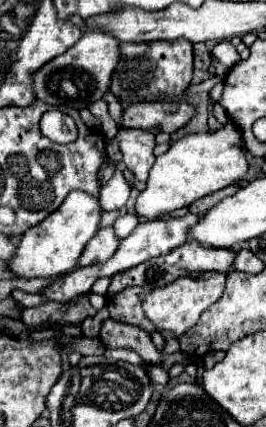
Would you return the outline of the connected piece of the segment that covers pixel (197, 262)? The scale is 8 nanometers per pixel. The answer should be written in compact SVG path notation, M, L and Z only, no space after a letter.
M188 241L182 247L170 251L168 255L154 257L150 261L144 261L144 263L132 267L132 269L126 269L126 271L114 275L110 289L108 289L108 295L114 295L116 291L122 291L128 285L142 285L142 287L158 289L158 287L166 287L166 285L174 283L178 277L192 277L192 275L198 277L206 271L216 271L216 273L228 275L234 267L234 257L236 257L236 253L232 249L214 249L214 247L204 247L198 241Z

